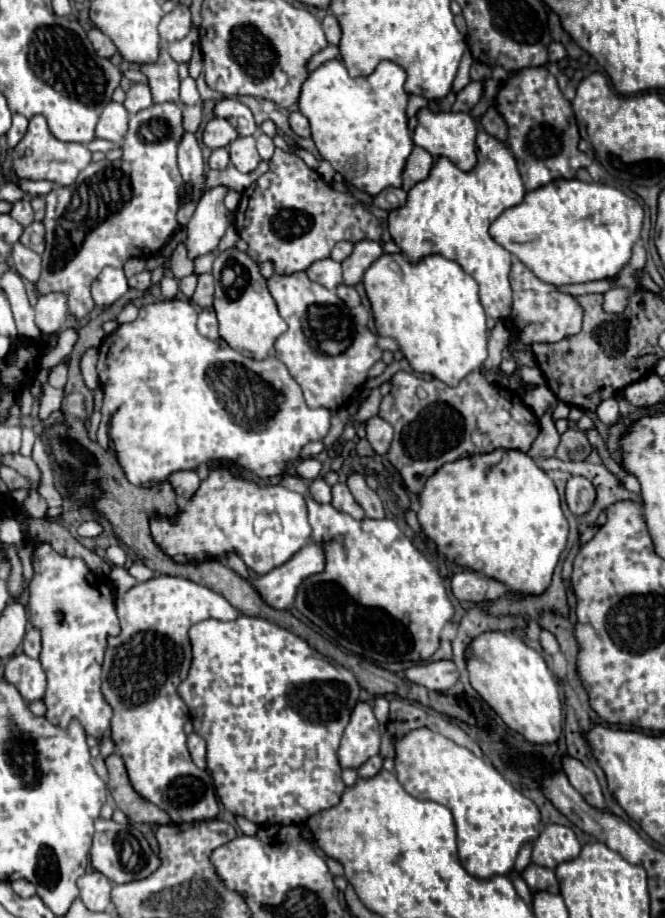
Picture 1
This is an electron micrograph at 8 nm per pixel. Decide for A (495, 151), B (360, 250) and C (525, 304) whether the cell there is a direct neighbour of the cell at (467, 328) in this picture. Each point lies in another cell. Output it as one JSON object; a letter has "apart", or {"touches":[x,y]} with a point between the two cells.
{"A":{"touches":[463,271]},"B":{"touches":[369,266]},"C":"apart"}

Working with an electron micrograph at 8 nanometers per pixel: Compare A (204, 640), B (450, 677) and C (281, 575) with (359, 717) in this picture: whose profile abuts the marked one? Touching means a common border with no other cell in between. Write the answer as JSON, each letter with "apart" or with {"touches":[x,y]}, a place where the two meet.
{"A":{"touches":[343,734]},"B":"apart","C":"apart"}

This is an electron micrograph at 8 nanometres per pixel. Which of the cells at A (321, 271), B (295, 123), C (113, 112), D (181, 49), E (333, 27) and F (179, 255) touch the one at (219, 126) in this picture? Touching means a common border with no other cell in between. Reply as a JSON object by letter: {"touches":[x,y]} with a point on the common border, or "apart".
{"A":"apart","B":"apart","C":"apart","D":"apart","E":"apart","F":"apart"}

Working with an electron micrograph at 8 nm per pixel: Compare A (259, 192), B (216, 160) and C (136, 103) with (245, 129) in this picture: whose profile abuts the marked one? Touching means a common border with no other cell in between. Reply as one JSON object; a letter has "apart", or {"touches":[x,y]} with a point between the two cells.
{"A":"apart","B":"apart","C":"apart"}

